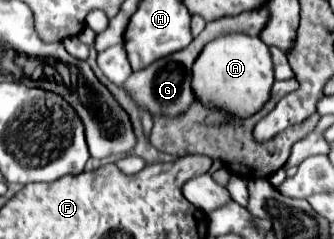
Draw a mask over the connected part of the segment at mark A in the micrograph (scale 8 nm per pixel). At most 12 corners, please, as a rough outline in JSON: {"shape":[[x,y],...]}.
{"shape":[[219,35],[193,63],[195,97],[237,117],[269,99],[269,47]]}

